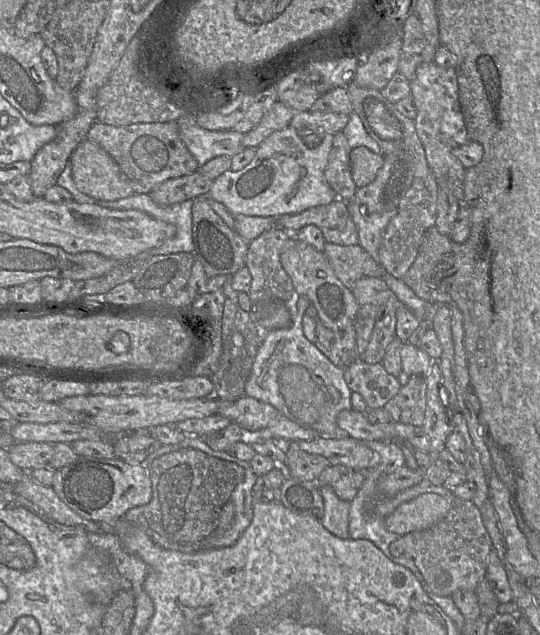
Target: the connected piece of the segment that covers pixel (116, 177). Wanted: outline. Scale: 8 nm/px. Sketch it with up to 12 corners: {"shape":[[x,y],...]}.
{"shape":[[84,139],[69,163],[76,187],[112,201],[134,194],[98,144]]}

